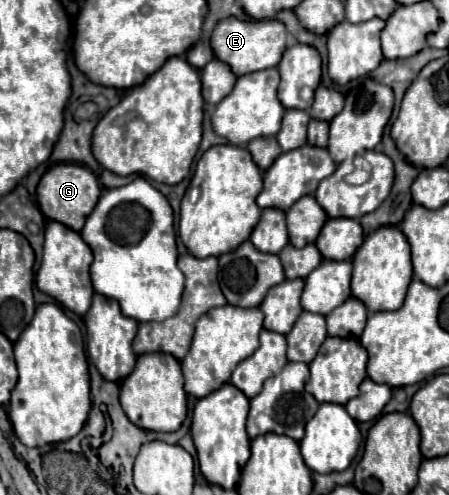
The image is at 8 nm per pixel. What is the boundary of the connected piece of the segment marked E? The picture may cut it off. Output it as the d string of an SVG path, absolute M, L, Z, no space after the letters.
M226 18L216 24L212 32L212 50L216 58L230 66L230 70L240 74L250 74L256 70L266 70L278 66L284 50L286 50L286 26L278 20L238 20Z

